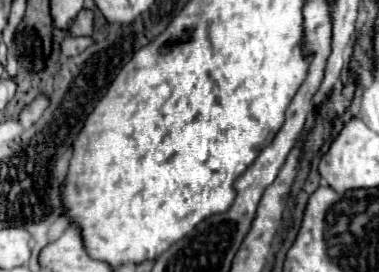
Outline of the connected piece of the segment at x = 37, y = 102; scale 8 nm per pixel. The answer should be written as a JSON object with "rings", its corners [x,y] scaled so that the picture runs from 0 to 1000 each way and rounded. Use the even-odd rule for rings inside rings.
{"rings":[[[95,353],[53,419],[47,419],[47,449],[58,456],[58,471],[79,471],[106,426],[111,412],[127,397],[132,360],[127,353]]]}

